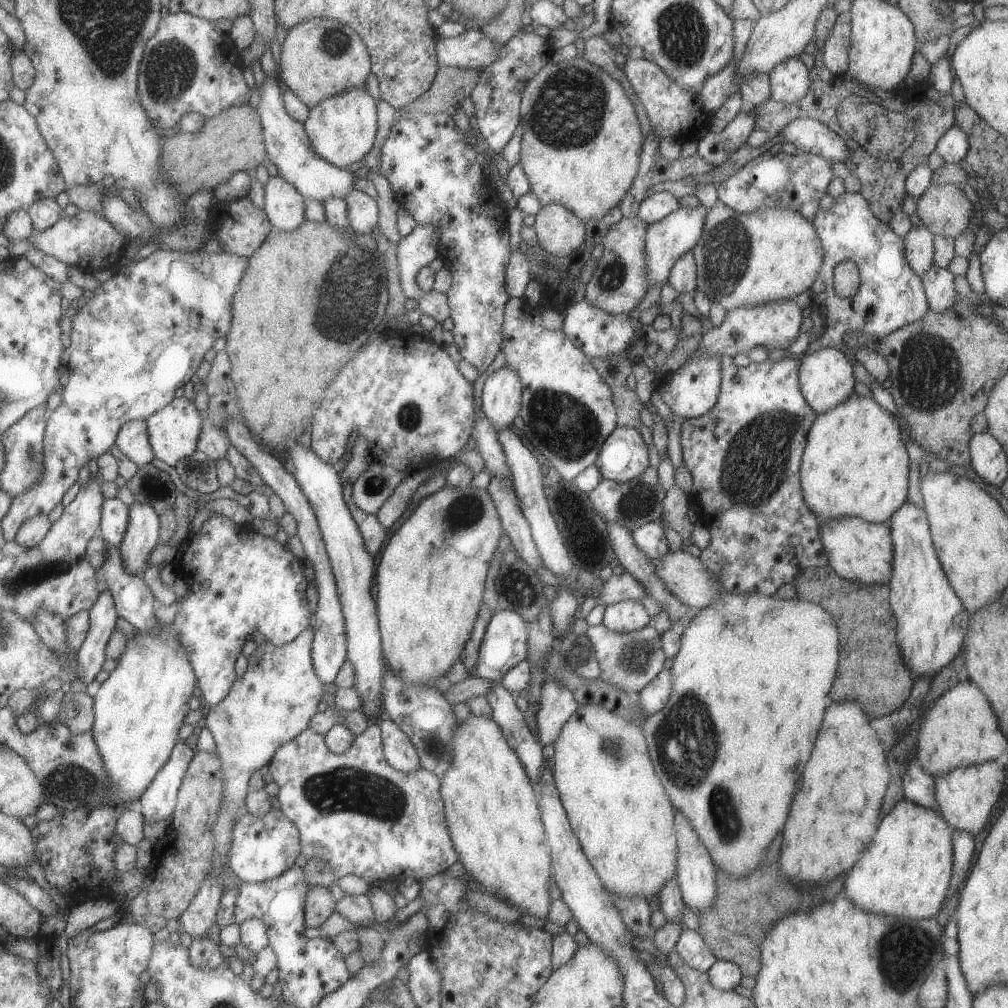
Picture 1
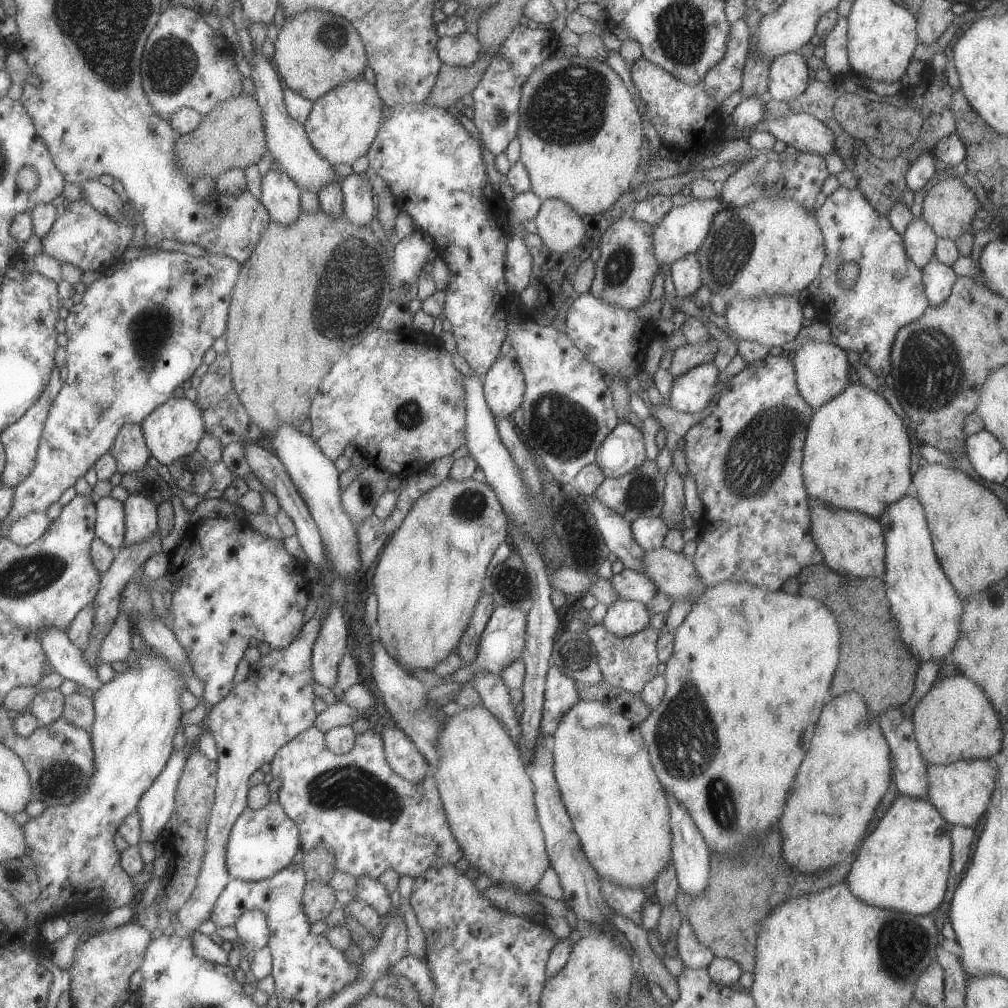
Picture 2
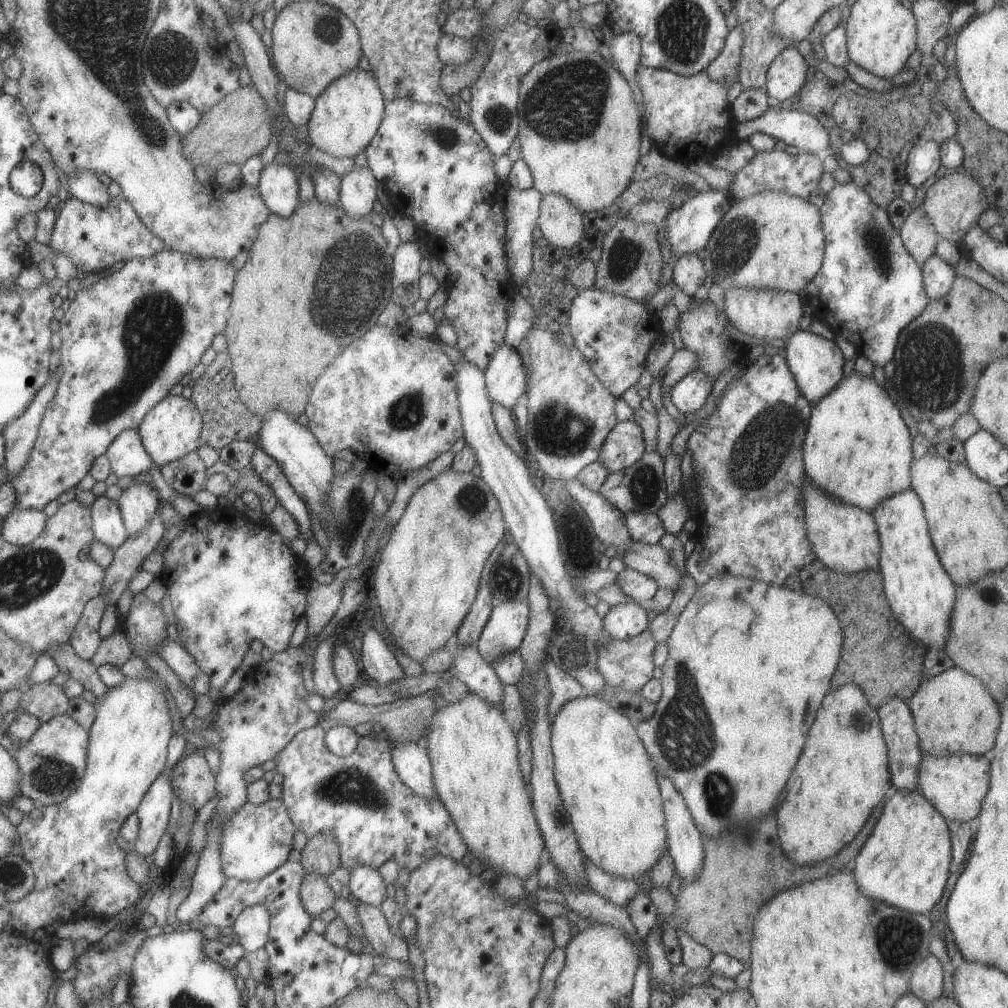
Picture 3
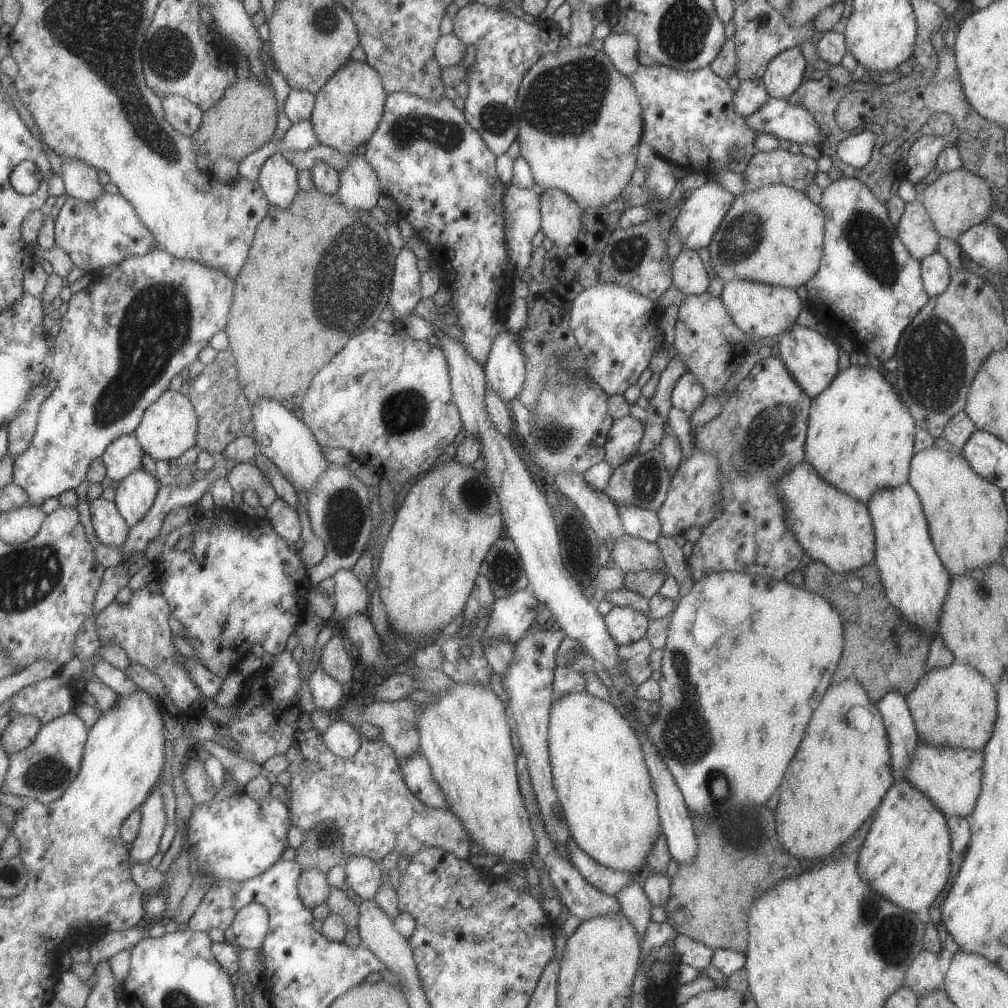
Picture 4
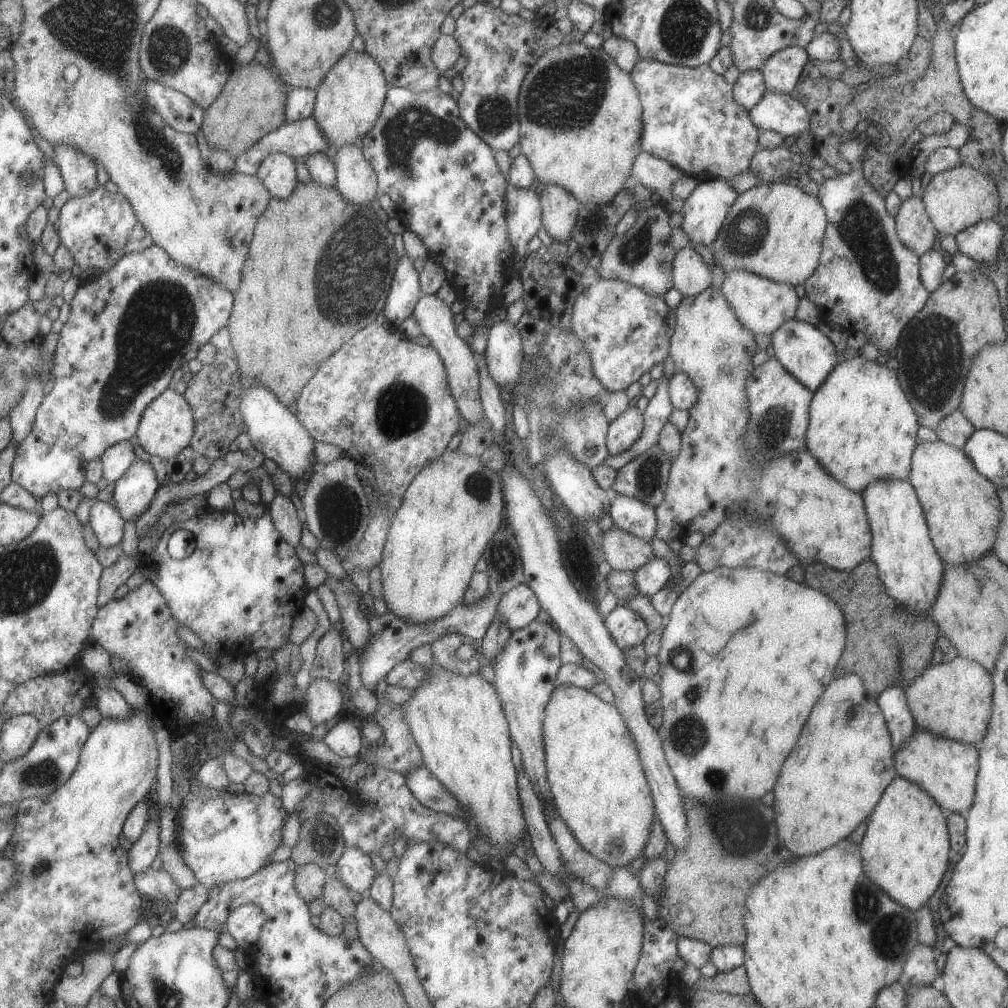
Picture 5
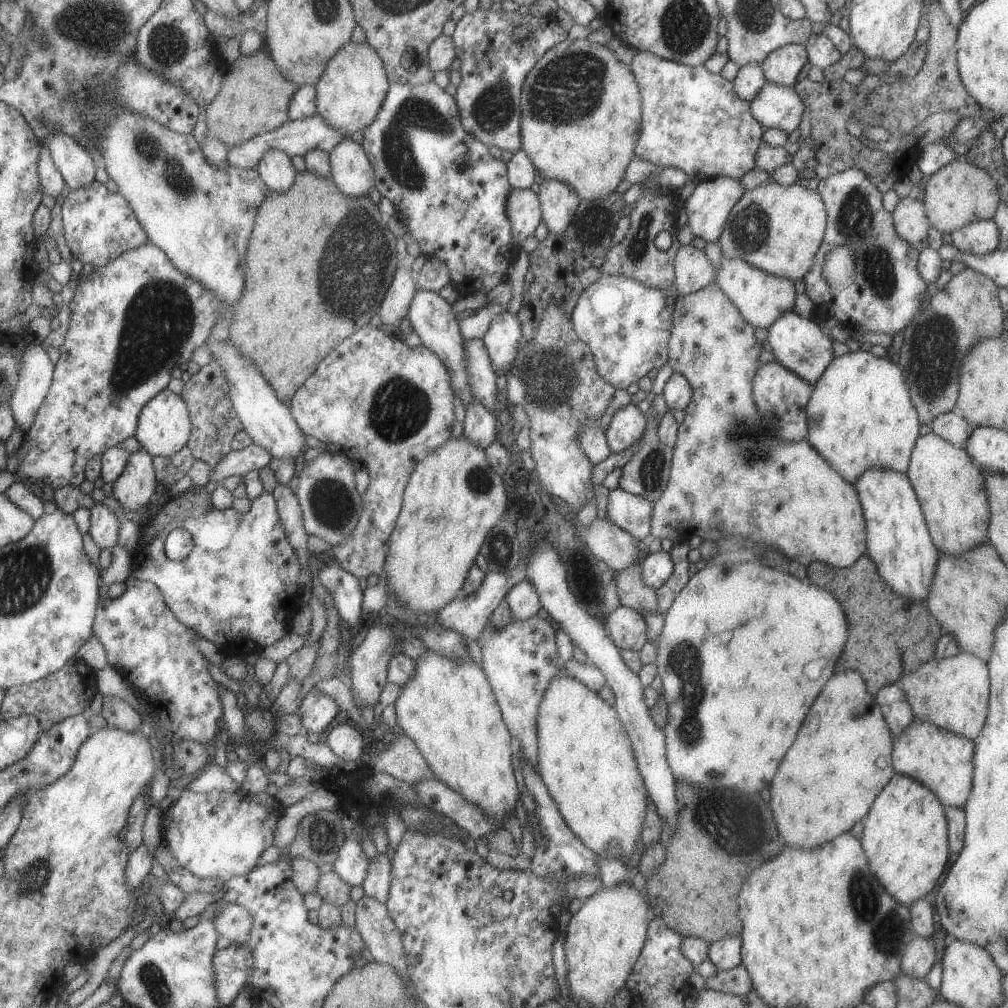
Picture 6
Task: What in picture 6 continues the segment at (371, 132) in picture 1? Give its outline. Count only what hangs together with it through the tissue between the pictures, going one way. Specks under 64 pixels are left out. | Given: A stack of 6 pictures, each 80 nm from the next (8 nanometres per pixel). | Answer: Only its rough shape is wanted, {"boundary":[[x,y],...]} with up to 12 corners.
{"boundary":[[347,42],[329,60],[315,113],[344,138],[377,116],[381,58]]}

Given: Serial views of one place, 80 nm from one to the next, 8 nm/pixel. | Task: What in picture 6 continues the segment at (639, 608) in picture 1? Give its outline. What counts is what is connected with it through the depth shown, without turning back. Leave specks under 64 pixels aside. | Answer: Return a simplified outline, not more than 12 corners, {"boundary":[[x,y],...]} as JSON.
{"boundary":[[620,605],[605,621],[617,649],[647,641],[641,613]]}

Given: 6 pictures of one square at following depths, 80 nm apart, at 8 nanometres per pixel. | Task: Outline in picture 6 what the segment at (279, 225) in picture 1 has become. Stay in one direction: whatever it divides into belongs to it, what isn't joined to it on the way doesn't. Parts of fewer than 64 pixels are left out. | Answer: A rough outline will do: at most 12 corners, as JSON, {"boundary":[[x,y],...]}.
{"boundary":[[265,150],[256,172],[272,192],[295,180],[290,157]]}

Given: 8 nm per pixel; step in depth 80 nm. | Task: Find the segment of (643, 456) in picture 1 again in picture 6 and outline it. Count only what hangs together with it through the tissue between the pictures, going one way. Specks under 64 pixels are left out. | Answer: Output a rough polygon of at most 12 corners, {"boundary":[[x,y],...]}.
{"boundary":[[633,404],[617,409],[604,432],[610,453],[642,438],[645,414]]}

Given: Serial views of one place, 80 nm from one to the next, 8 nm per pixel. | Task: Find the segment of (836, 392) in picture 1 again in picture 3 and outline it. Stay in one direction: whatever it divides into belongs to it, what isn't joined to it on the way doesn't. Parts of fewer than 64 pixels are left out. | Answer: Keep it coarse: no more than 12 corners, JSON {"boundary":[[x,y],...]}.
{"boundary":[[821,330],[795,331],[780,353],[813,405],[844,377]]}

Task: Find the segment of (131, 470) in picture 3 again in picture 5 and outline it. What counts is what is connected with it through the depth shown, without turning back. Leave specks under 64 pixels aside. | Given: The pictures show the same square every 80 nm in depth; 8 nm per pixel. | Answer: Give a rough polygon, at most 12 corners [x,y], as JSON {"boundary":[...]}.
{"boundary":[[128,440],[100,456],[103,478],[114,483],[136,458]]}

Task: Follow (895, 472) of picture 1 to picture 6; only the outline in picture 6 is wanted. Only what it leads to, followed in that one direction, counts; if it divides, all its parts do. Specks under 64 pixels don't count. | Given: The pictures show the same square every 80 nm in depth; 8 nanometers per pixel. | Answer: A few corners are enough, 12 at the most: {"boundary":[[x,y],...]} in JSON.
{"boundary":[[833,358],[806,405],[811,447],[849,484],[907,473],[919,435],[901,368]]}

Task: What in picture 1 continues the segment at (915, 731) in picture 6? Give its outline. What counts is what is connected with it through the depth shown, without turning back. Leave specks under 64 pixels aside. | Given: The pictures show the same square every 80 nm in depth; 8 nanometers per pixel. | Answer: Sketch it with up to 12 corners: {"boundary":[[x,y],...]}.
{"boundary":[[996,761],[933,776],[945,822],[977,836],[1004,794]]}

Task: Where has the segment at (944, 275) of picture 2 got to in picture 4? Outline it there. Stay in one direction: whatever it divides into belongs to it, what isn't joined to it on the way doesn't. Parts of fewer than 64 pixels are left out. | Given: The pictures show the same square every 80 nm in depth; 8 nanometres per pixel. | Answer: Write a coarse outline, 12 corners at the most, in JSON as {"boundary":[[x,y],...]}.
{"boundary":[[937,251],[920,260],[929,299],[950,283],[948,260]]}

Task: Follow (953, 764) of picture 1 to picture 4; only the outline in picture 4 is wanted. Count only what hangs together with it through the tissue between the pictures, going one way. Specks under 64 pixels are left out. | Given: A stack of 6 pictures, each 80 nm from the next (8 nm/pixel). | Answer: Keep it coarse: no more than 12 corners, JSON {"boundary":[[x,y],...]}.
{"boundary":[[953,661],[906,696],[918,740],[983,750],[996,690]]}

